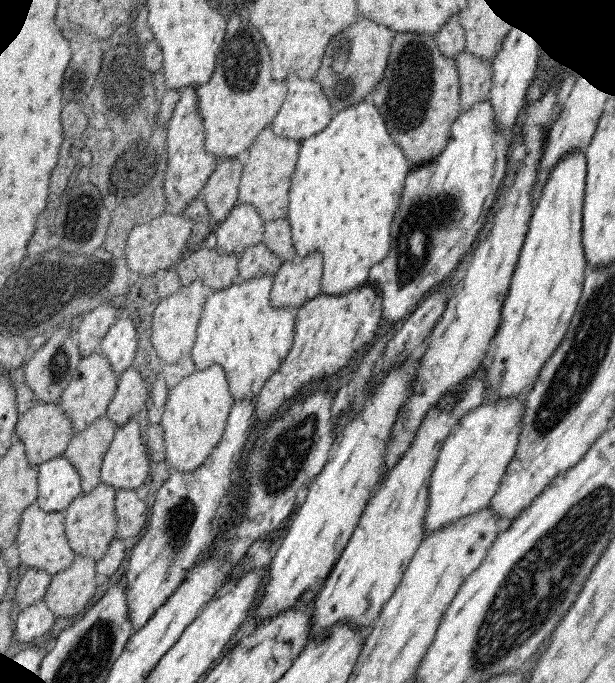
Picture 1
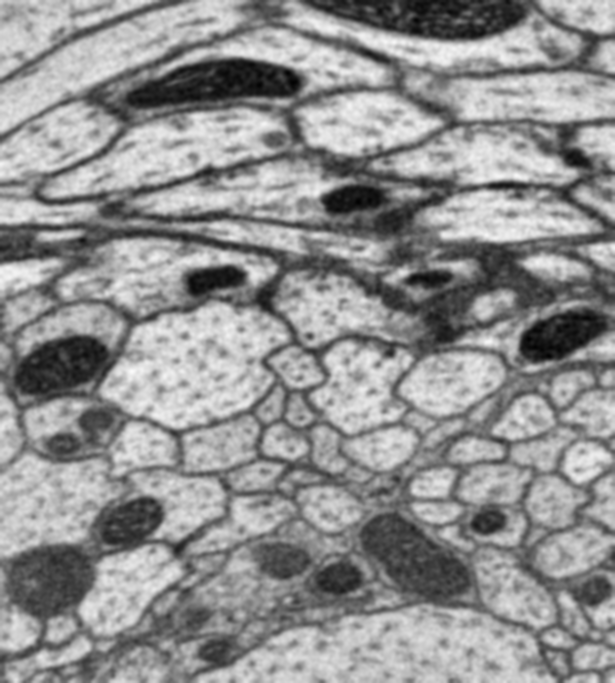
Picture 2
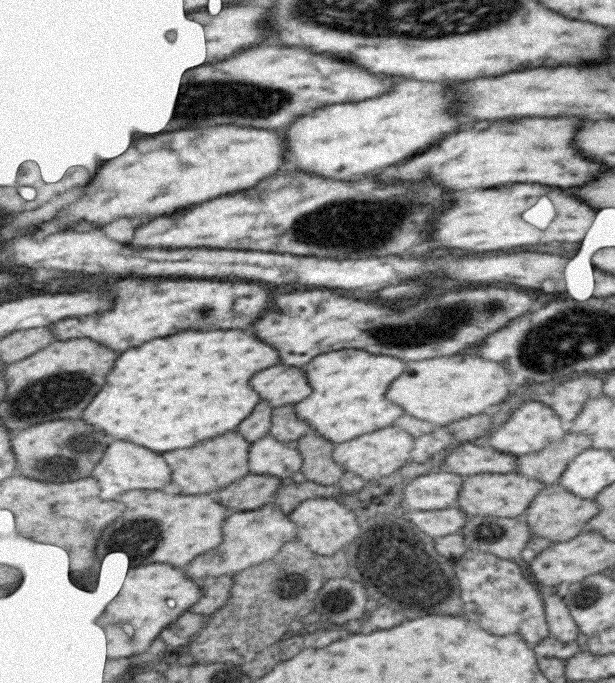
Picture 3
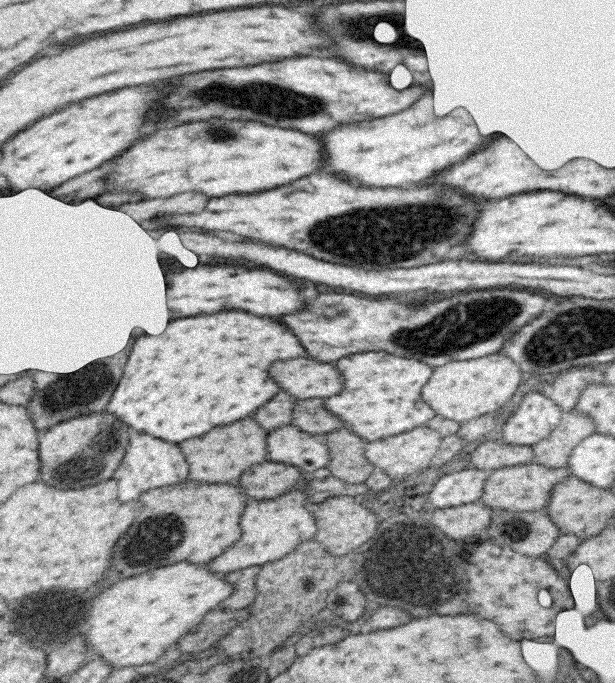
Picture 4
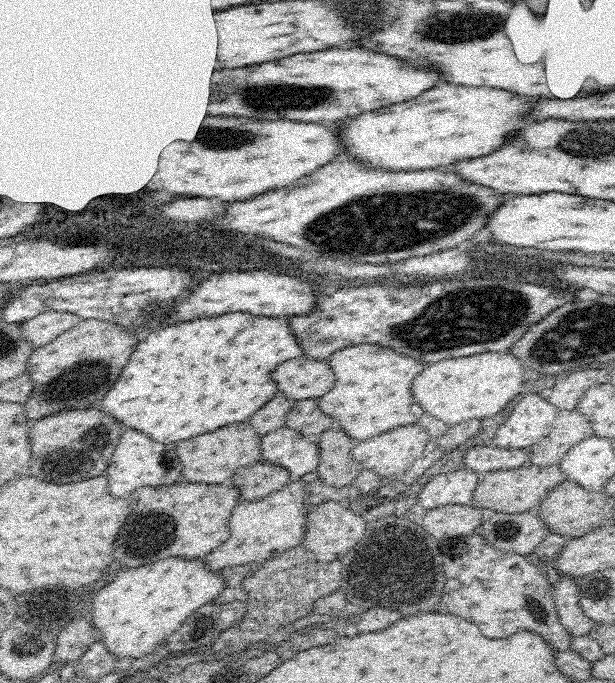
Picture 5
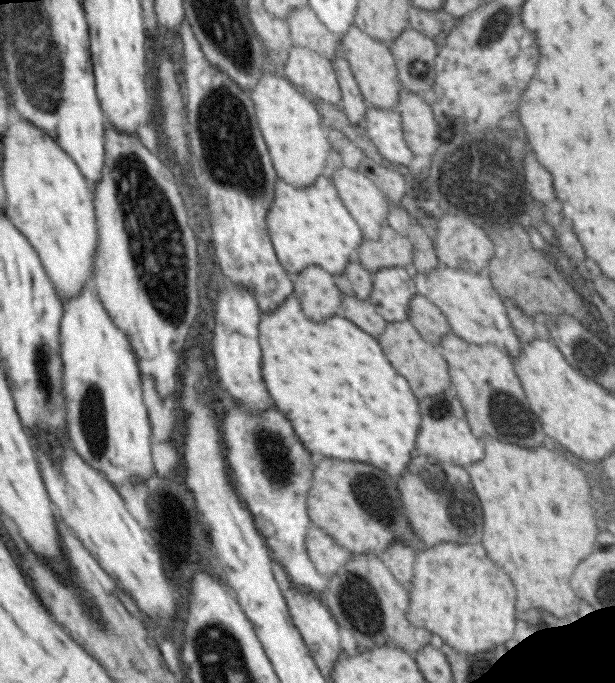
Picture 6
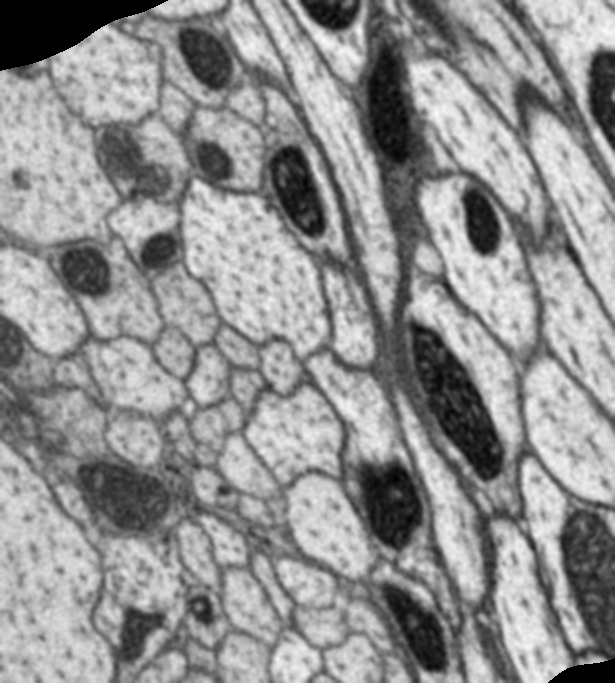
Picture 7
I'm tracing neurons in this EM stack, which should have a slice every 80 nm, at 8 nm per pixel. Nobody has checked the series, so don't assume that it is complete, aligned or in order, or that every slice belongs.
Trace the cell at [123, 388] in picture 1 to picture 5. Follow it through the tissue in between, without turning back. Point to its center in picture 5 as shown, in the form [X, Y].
[479, 460]

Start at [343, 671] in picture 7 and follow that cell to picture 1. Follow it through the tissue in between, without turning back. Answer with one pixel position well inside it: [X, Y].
[89, 524]

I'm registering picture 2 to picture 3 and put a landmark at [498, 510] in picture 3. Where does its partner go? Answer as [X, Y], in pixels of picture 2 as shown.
[505, 498]

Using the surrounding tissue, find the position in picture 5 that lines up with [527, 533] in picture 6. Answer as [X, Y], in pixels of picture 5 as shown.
[35, 524]

